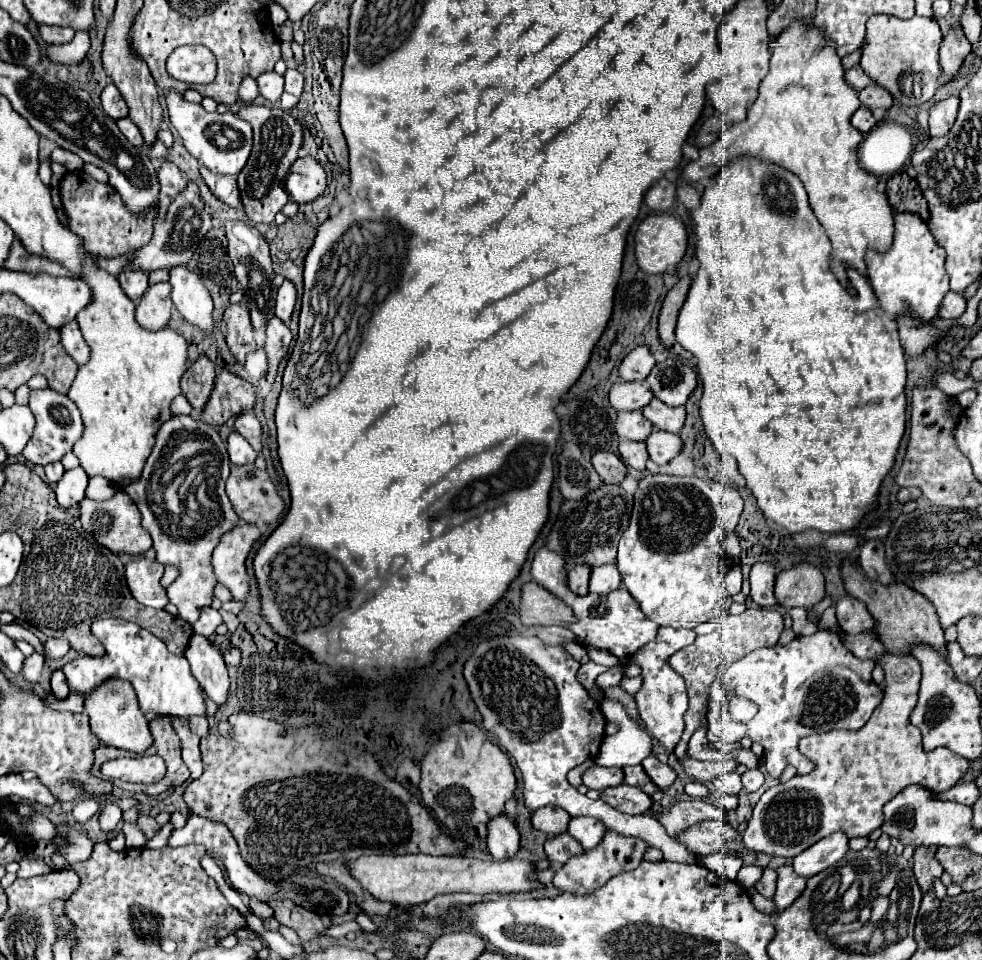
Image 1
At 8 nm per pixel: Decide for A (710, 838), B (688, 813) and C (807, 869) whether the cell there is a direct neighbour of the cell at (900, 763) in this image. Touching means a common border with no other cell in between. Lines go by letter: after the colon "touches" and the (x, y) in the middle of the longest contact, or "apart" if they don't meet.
A: touches (745, 844)
B: apart
C: touches (822, 839)

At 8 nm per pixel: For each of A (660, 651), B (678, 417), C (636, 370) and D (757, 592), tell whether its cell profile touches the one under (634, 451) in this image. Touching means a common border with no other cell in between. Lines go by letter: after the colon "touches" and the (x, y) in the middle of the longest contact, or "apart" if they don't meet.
A: apart
B: apart
C: apart
D: apart

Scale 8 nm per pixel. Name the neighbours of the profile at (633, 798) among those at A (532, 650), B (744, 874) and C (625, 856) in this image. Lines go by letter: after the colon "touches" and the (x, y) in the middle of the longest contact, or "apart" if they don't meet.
A: touches (621, 811)
B: apart
C: apart

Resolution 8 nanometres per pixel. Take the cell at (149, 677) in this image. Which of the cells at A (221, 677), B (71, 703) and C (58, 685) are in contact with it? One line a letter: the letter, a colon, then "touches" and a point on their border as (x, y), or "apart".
A: touches (191, 671)
B: touches (78, 692)
C: touches (66, 679)

